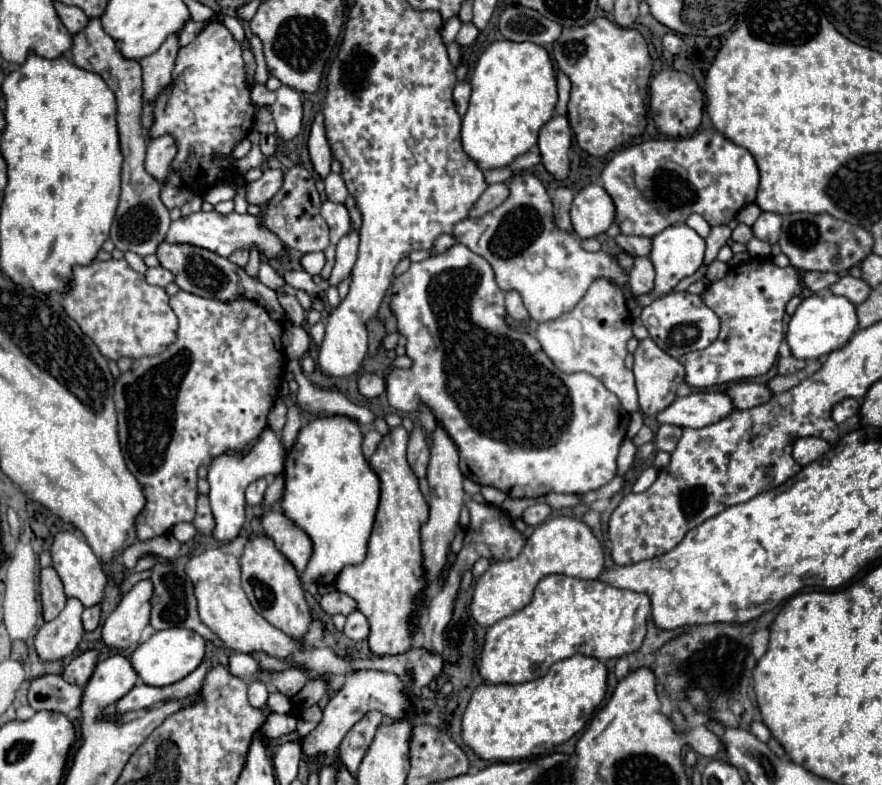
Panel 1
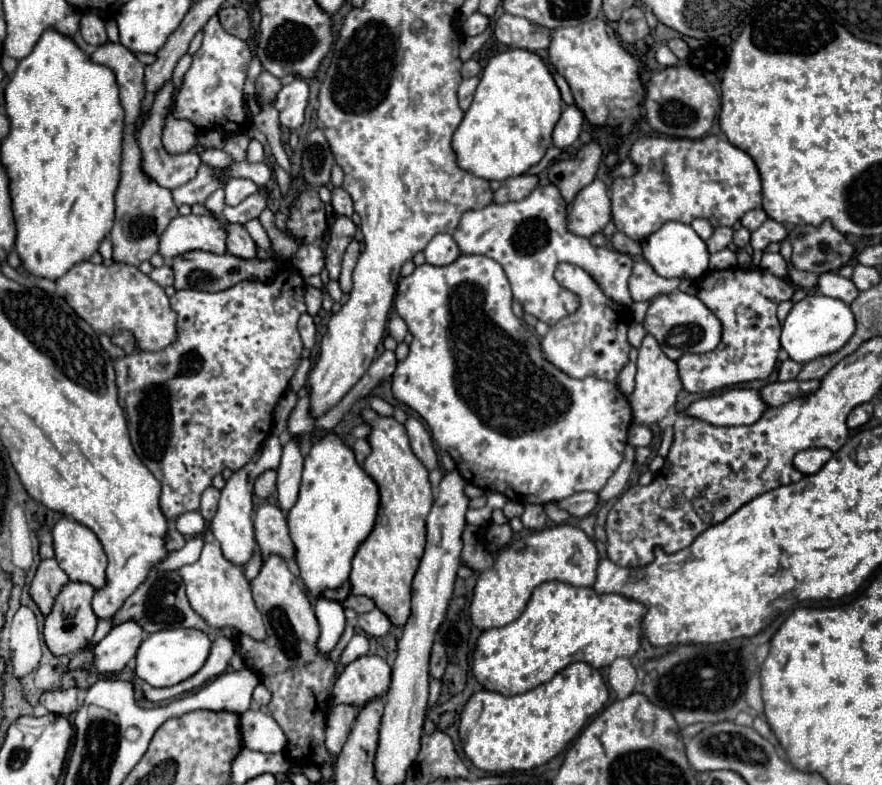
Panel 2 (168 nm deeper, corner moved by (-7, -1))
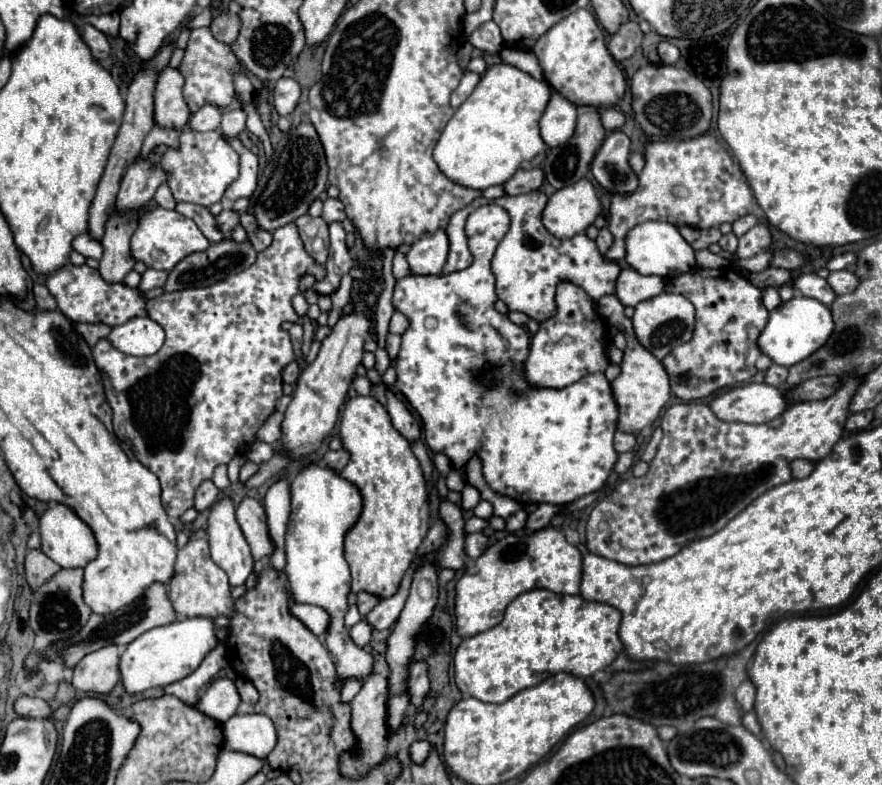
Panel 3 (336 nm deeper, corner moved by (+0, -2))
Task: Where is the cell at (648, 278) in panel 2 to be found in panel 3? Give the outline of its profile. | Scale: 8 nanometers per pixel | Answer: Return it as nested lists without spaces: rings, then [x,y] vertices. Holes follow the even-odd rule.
[[[628,267],[620,273],[616,281],[616,297],[620,299],[622,305],[638,305],[644,299],[656,297],[664,291],[664,279],[656,275],[640,275],[636,269]]]

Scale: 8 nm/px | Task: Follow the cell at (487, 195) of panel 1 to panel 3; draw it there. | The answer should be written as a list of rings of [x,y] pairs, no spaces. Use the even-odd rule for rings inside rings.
[[[540,169],[518,171],[518,173],[514,173],[514,177],[510,177],[510,181],[504,183],[504,191],[506,191],[506,195],[530,193],[530,191],[540,189],[542,181],[544,181],[544,173]]]

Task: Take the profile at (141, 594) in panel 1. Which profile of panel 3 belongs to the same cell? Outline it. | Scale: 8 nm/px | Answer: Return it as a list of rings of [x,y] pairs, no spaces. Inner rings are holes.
[[[106,645],[94,653],[88,653],[76,667],[72,685],[76,691],[106,695],[120,679],[120,649],[118,645]]]

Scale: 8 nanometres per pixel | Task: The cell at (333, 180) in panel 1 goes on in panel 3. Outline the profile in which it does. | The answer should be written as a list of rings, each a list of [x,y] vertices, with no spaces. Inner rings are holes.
[[[326,199],[324,201],[324,211],[322,211],[322,219],[326,223],[334,223],[334,221],[344,221],[346,219],[346,211],[340,199]]]

